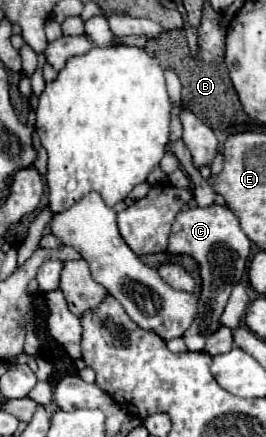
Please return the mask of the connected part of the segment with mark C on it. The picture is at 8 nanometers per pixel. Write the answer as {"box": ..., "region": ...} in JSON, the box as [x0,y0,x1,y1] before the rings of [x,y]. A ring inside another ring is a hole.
{"box":[168,204,250,350],"region":[[[212,204],[208,208],[188,208],[182,210],[174,224],[172,224],[172,234],[170,234],[170,244],[168,244],[168,252],[174,254],[190,254],[196,258],[196,262],[200,264],[200,274],[202,274],[202,294],[200,294],[200,302],[198,302],[198,314],[190,326],[190,330],[184,334],[184,342],[188,346],[188,350],[202,350],[208,336],[214,334],[218,330],[218,318],[228,302],[228,296],[234,288],[234,284],[240,282],[244,268],[246,268],[246,260],[250,256],[250,238],[242,232],[240,228],[240,220],[236,216],[236,212],[230,206],[220,206],[220,204]]]}

